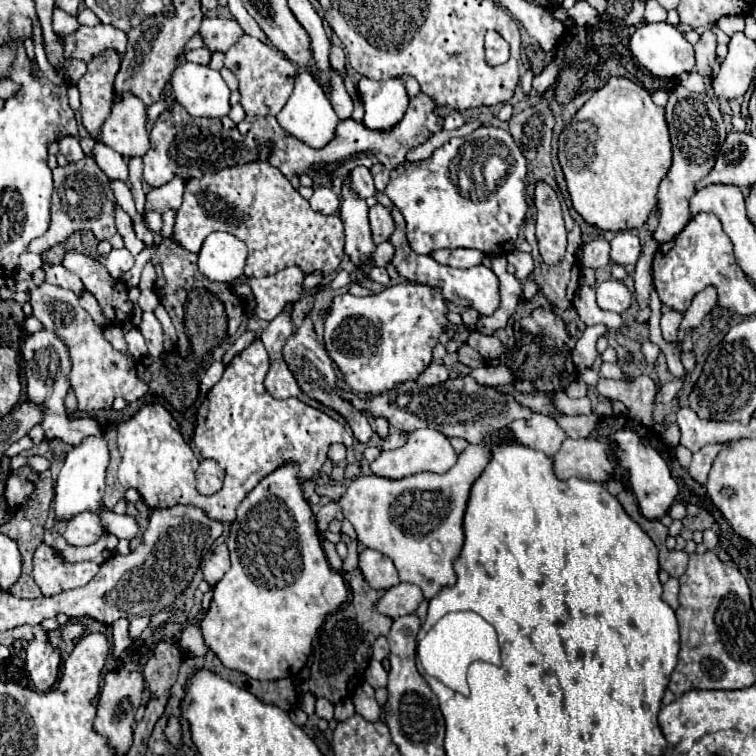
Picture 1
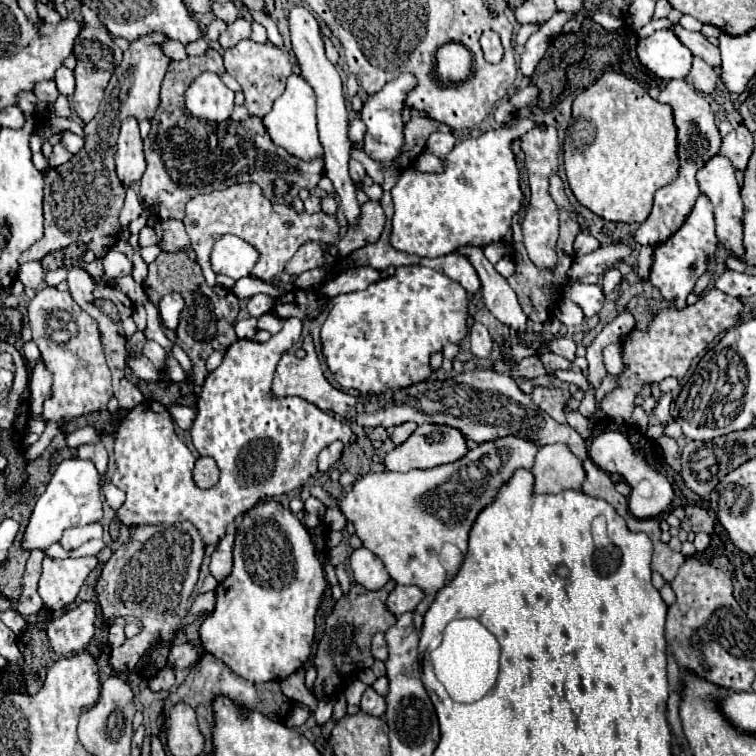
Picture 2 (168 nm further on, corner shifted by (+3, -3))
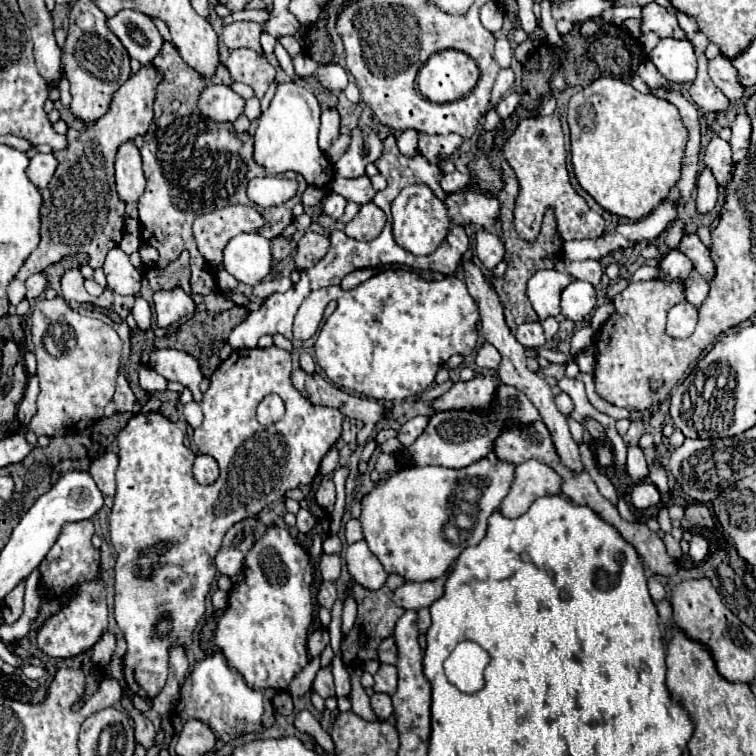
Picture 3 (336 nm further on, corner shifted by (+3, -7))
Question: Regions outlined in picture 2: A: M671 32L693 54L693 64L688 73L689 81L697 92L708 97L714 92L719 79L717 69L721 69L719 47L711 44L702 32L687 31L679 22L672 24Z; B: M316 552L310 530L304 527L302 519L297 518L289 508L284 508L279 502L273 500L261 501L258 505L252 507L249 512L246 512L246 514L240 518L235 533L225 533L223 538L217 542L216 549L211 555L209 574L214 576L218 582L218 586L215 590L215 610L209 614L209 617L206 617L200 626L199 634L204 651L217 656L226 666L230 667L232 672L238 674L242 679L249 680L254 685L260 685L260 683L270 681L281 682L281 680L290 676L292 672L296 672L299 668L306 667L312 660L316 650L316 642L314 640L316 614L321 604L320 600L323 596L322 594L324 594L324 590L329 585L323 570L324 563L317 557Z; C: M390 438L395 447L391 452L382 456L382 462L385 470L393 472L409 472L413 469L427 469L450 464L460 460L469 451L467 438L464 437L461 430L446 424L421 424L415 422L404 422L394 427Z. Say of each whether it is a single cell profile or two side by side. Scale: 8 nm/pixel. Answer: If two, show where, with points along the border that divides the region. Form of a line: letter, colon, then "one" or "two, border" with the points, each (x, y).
A: two, border (693, 57), (701, 57), (716, 69)
B: two, border (235, 533), (231, 571), (218, 583)
C: two, border (417, 425), (403, 442), (395, 446)

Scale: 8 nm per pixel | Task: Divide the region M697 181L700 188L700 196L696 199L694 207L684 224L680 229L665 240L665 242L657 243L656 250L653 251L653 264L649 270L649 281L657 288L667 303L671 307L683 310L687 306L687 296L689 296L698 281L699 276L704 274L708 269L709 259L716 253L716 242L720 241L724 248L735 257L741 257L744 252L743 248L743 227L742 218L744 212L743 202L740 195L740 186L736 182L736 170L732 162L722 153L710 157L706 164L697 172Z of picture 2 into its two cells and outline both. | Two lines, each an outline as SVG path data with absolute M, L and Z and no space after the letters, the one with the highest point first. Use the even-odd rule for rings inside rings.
M722 153L710 157L706 164L697 172L697 181L700 193L710 199L713 205L715 231L717 240L720 241L724 248L735 257L741 257L744 252L743 248L743 227L742 218L744 212L743 202L740 195L740 186L736 182L736 170L732 162Z
M700 193L694 207L680 229L665 240L657 243L653 251L653 264L649 270L649 281L657 288L671 307L683 310L687 306L689 296L698 281L699 276L708 269L709 259L716 253L717 236L713 205L705 193Z

